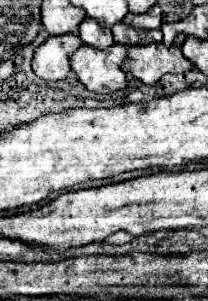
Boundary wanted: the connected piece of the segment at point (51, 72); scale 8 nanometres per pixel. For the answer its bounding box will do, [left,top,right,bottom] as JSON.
[33,35,81,81]

